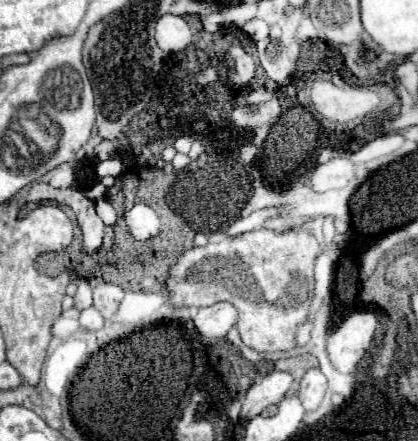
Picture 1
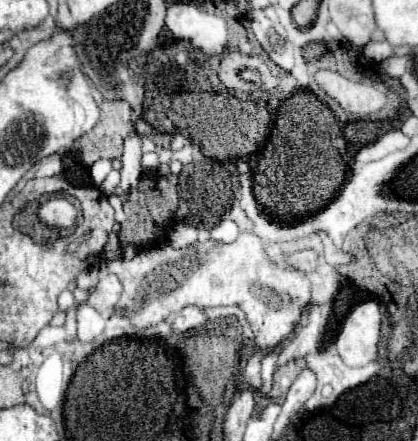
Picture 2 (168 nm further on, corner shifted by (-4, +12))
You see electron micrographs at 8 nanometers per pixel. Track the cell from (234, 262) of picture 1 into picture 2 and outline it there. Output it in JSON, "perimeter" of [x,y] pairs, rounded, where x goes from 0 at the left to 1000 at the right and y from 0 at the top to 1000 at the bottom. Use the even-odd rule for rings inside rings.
{"perimeter":[[[577,531],[557,553],[519,553],[495,544],[433,567],[414,567],[400,553],[347,562],[333,567],[309,594],[266,594],[261,612],[294,639],[294,671],[275,703],[304,703],[313,735],[328,744],[371,739],[443,694],[577,694],[591,712],[615,785],[586,825],[581,862],[605,884],[620,884],[629,875],[629,807],[701,753],[725,698],[744,680],[744,644],[725,621],[749,612],[754,594],[730,594],[730,571],[711,571],[696,580],[696,599],[706,612],[667,608],[629,576],[615,535]]]}

